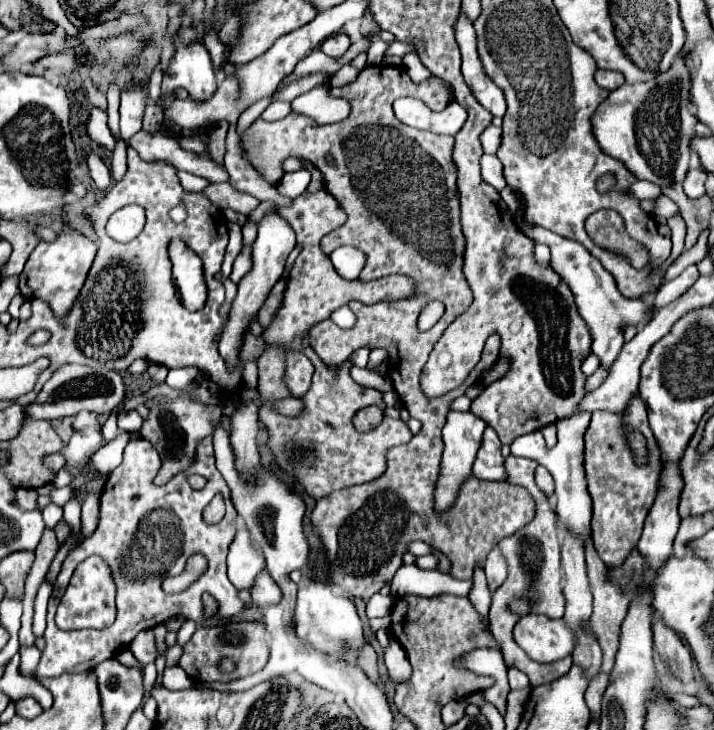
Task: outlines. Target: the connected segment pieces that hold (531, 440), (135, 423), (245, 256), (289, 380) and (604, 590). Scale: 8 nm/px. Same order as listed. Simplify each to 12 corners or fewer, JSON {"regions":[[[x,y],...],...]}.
{"regions":[[[592,413],[560,419],[558,443],[540,431],[512,443],[512,455],[552,473],[556,513],[584,541],[592,521],[584,433]],[[134,409],[118,413],[120,431],[138,433],[142,417]],[[252,245],[242,247],[230,279],[238,283],[252,269]],[[300,353],[286,357],[286,385],[294,395],[306,393],[312,363]],[[592,537],[586,547],[594,593],[592,629],[604,653],[608,675],[618,651],[620,625],[630,597],[606,579]]]}

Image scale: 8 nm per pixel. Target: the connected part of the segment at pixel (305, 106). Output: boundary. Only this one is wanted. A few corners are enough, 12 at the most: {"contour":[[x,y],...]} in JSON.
{"contour":[[324,83],[292,101],[319,125],[348,117],[350,104]]}

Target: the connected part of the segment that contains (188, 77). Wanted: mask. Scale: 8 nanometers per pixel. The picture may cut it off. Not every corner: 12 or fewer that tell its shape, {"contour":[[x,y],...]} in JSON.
{"contour":[[202,43],[178,45],[164,75],[166,93],[179,87],[202,103],[218,83]]}

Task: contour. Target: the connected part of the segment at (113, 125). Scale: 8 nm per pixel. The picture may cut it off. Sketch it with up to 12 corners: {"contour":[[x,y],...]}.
{"contour":[[116,85],[108,97],[108,125],[120,137],[118,103],[120,89]]}

